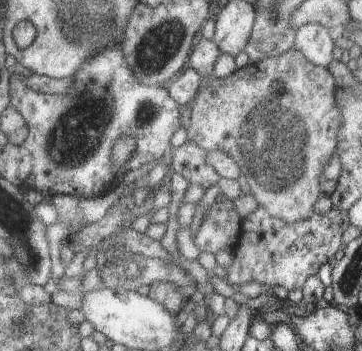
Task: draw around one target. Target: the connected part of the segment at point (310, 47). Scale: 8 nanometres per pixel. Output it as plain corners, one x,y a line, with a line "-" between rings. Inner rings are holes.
310,22
296,30
293,47
301,50
314,65
328,69
333,62
334,38
335,35
327,27

